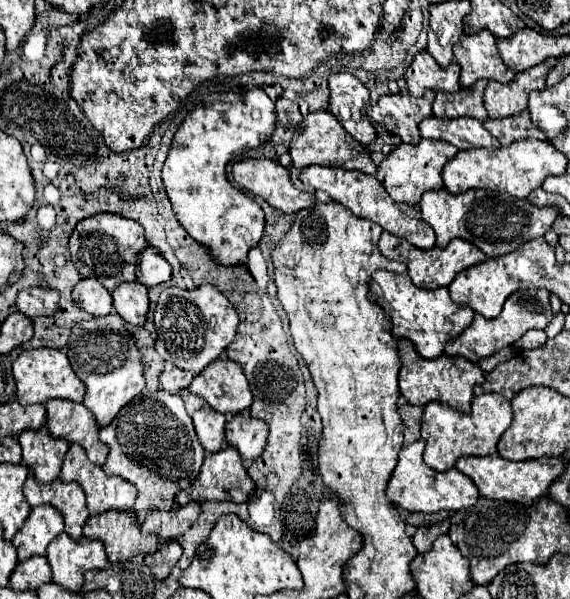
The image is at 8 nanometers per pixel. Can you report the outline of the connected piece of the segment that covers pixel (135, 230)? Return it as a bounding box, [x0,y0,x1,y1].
[70,214,146,292]

